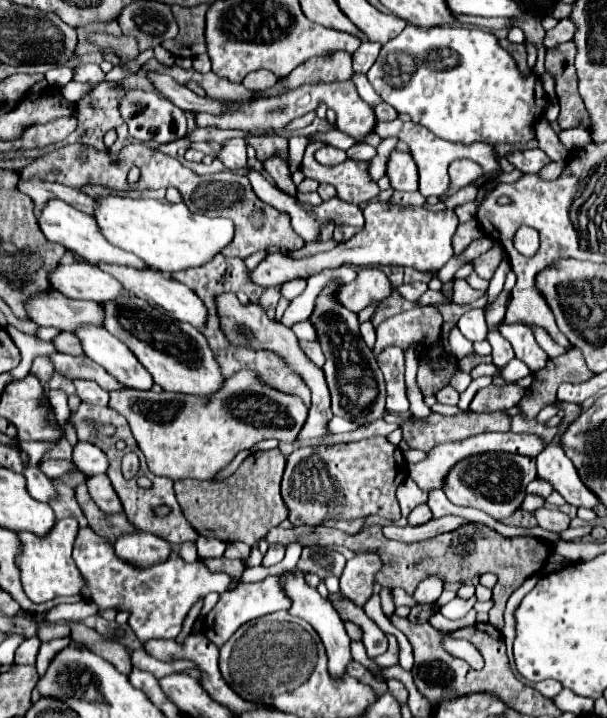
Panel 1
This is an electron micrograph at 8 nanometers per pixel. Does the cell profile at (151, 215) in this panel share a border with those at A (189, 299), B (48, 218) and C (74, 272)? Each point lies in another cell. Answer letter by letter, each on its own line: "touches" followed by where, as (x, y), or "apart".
A: touches (159, 269)
B: touches (115, 245)
C: apart

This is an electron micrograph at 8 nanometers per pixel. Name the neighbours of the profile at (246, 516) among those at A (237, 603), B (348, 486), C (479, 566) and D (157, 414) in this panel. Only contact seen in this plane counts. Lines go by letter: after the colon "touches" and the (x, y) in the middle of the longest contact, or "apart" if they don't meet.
A: apart
B: touches (280, 488)
C: touches (271, 528)
D: touches (194, 478)

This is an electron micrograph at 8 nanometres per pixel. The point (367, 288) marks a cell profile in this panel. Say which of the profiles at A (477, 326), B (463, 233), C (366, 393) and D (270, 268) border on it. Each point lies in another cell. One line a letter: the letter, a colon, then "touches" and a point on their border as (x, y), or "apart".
A: apart
B: apart
C: touches (341, 304)
D: touches (368, 267)

